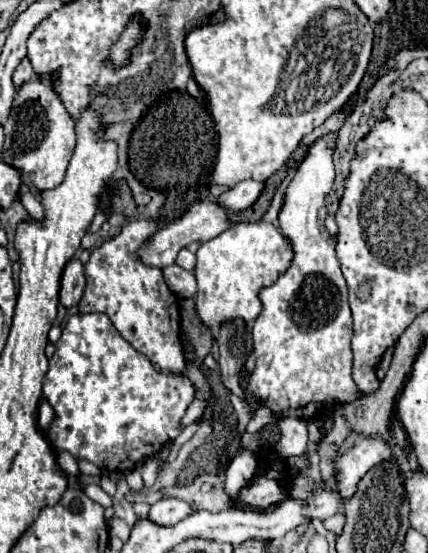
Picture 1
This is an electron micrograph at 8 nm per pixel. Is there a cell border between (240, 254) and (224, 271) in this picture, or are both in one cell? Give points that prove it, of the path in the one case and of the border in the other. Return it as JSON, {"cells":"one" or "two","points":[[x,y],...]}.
{"cells":"one","points":[[232,263]]}

